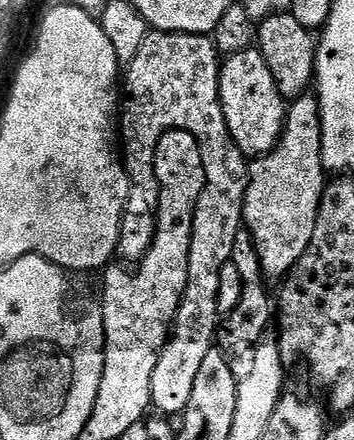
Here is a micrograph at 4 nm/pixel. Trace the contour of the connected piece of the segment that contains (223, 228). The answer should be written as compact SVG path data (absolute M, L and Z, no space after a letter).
M151 30L133 64L125 68L125 81L121 86L122 97L123 94L127 97L121 102L121 161L132 187L158 187L155 153L165 132L188 130L202 146L204 155L209 156L211 215L207 222L211 230L196 228L193 232L187 287L167 346L157 360L157 368L153 368L151 405L163 416L182 415L189 404L189 396L193 396L193 383L201 363L216 345L221 330L221 315L217 308L221 268L231 261L233 240L237 240L243 222L249 162L237 148L229 124L225 124L225 112L219 99L220 65L219 49L208 35Z

